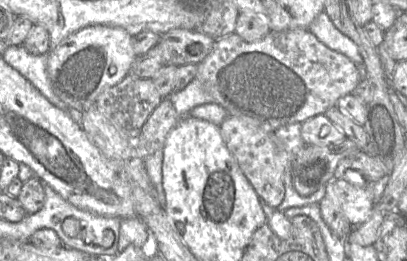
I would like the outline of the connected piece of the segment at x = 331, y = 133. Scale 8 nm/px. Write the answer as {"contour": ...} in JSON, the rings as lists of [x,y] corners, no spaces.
{"contour":[[[320,114],[301,123],[301,137],[306,146],[328,146],[346,138],[325,114]]]}

